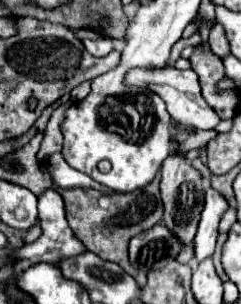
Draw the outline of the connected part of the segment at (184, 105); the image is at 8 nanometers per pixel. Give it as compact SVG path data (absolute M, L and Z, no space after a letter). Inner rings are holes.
M168 66L168 68L162 68L162 70L148 72L148 70L142 70L142 68L134 68L134 70L126 72L126 84L150 88L152 92L156 92L166 102L168 112L176 122L182 122L186 126L196 126L196 128L202 128L202 130L216 128L218 122L220 122L218 114L210 106L206 106L206 100L202 98L200 82L198 82L198 76L194 74L194 70L178 70L174 66Z

